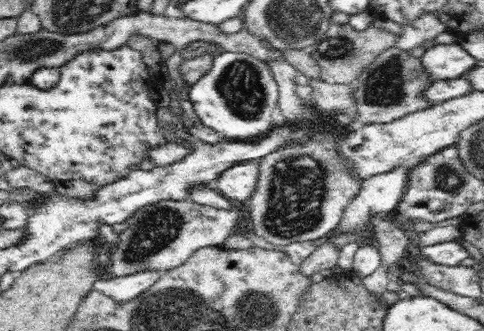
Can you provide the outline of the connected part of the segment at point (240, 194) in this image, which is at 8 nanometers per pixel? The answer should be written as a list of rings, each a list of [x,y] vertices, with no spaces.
[[[241,162],[217,177],[214,185],[223,197],[235,201],[249,201],[258,183],[259,163]]]

